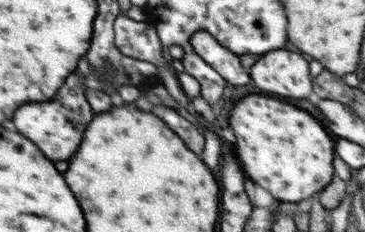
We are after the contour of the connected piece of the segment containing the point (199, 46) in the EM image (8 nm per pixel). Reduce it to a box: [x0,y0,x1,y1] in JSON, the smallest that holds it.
[191,30,251,85]

